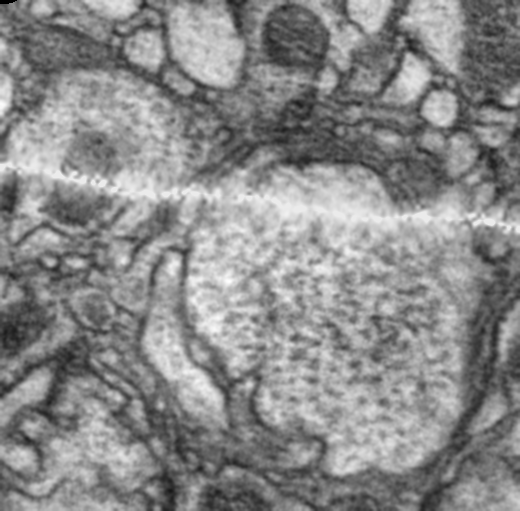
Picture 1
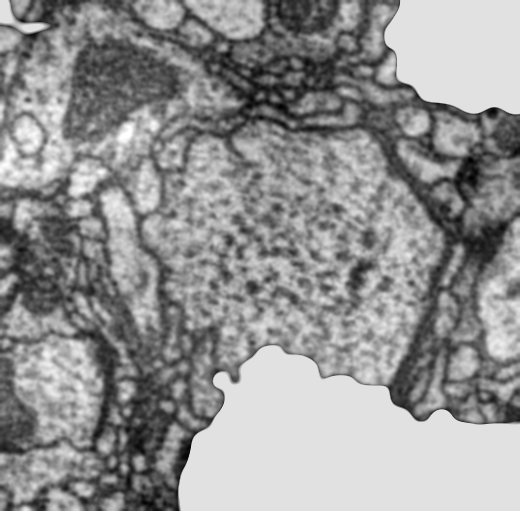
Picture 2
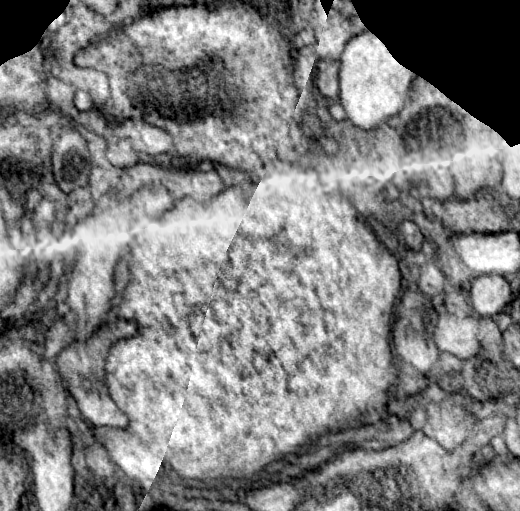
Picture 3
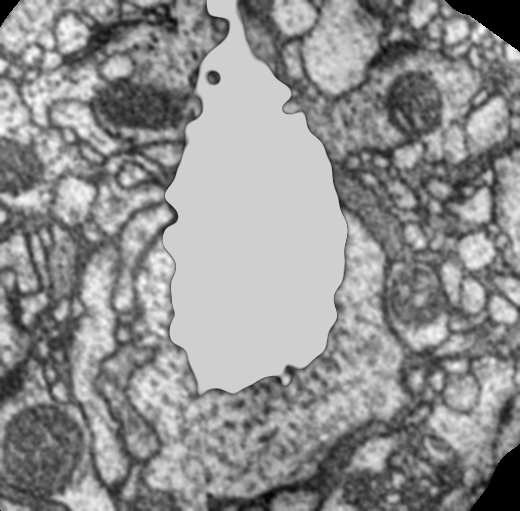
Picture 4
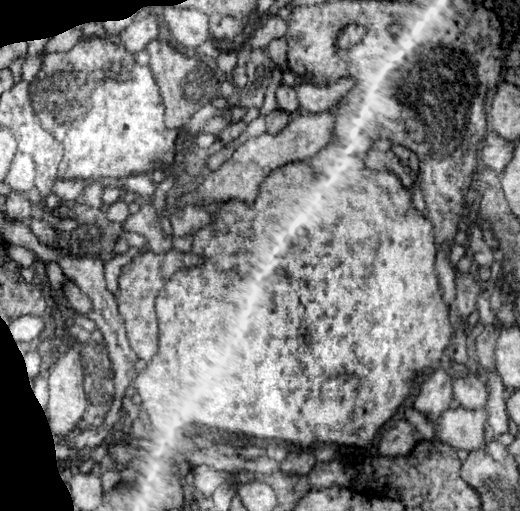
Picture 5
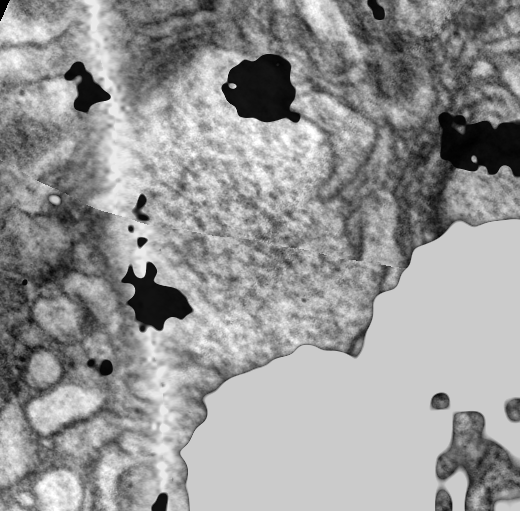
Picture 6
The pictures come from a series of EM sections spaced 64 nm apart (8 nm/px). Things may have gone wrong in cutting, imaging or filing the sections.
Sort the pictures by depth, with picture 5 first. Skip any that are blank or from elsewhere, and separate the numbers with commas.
5, 2, 6, 3, 1, 4

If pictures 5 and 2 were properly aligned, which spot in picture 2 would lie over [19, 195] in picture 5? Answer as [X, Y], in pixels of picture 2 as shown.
[97, 494]

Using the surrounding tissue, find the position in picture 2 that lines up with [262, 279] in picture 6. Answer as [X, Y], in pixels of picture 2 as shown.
[270, 223]

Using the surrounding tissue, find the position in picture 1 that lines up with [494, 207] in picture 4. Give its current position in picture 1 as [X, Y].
[424, 62]

